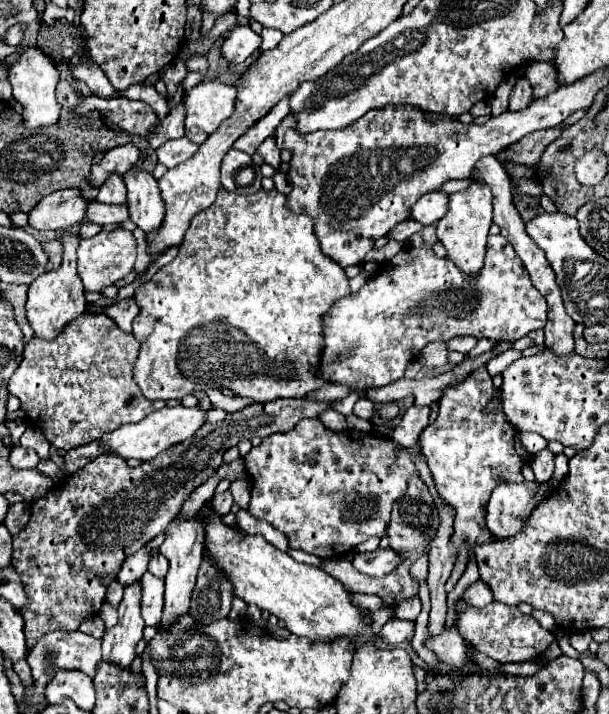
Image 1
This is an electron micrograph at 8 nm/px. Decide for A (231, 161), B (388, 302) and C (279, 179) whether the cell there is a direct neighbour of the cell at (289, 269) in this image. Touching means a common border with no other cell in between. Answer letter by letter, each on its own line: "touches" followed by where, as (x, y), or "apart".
A: touches (229, 190)
B: touches (323, 337)
C: touches (280, 192)

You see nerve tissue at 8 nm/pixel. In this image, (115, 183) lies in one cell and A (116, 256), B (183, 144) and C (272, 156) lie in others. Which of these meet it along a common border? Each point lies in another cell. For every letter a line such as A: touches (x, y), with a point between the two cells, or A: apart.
A: apart
B: apart
C: apart

